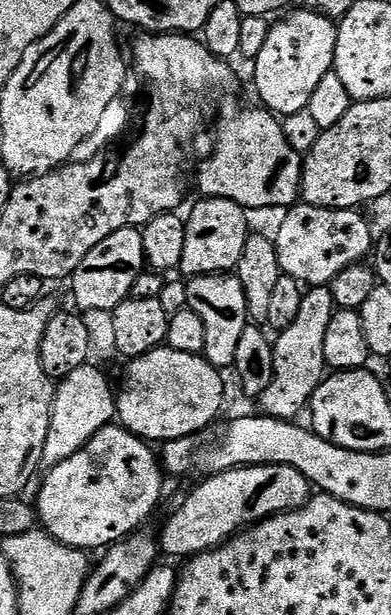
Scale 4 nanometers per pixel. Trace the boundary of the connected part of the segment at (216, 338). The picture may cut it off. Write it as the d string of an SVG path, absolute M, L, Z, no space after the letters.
M222 273L194 275L185 283L185 288L189 302L188 310L199 313L203 321L203 329L207 329L207 345L203 357L210 365L218 369L232 368L239 337L243 337L243 329L251 323L243 285L238 281L236 274Z

